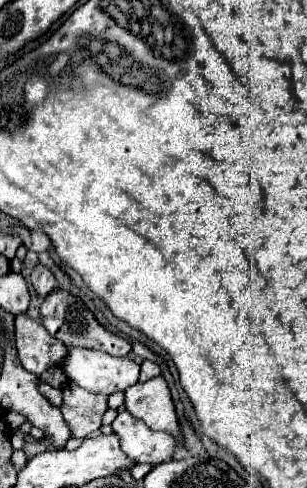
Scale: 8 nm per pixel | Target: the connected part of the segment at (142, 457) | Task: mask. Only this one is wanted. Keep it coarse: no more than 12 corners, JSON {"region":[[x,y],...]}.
{"region":[[128,411],[112,427],[136,463],[172,459],[174,437],[148,429]]}

